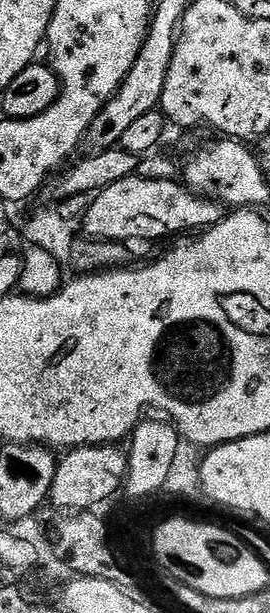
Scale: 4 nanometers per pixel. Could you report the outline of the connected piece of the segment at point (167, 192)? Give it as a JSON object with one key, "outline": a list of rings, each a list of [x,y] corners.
{"outline":[[[132,176],[111,184],[97,195],[83,217],[84,233],[105,242],[132,243],[132,238],[169,238],[184,230],[204,231],[223,217],[221,203],[201,198],[188,186],[174,180],[147,180]]]}

